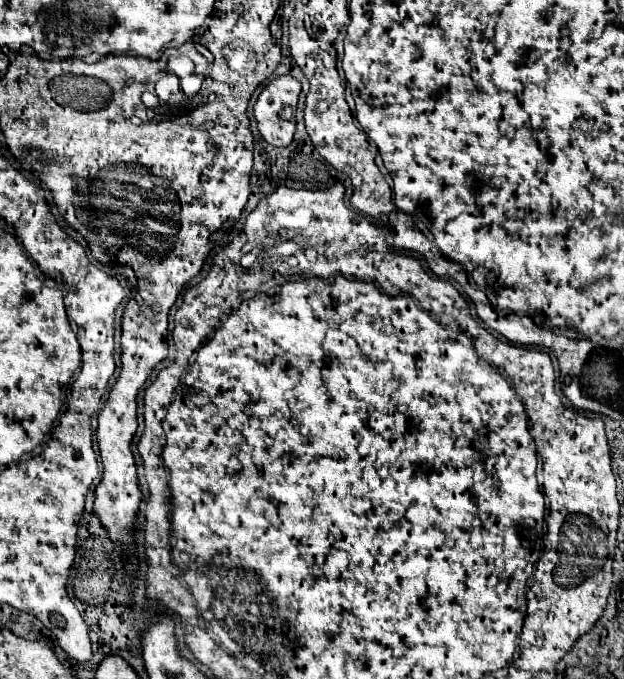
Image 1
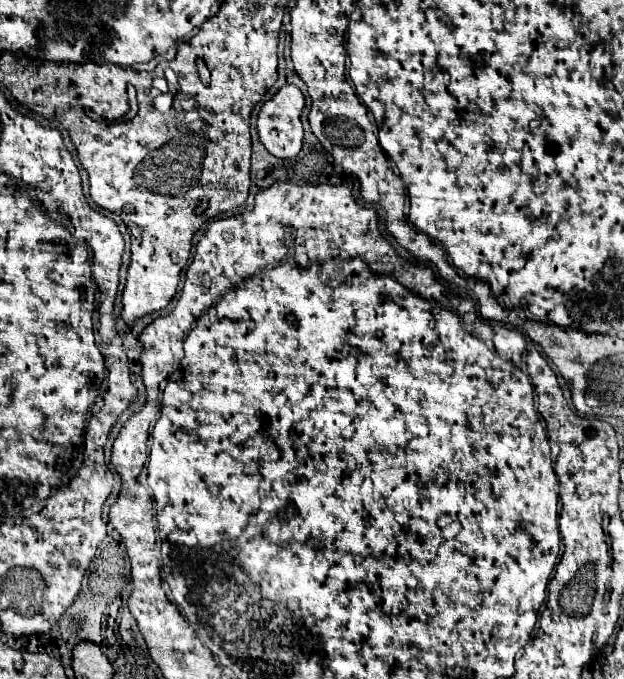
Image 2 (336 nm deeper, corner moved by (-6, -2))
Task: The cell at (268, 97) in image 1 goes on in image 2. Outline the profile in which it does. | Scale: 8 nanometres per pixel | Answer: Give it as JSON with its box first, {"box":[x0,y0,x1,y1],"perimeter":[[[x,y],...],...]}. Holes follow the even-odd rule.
{"box":[258,84,304,158],"perimeter":[[[286,84],[282,86],[274,98],[270,98],[260,114],[258,114],[258,134],[266,150],[278,158],[294,158],[302,148],[302,110],[304,110],[304,94],[298,86]]]}

